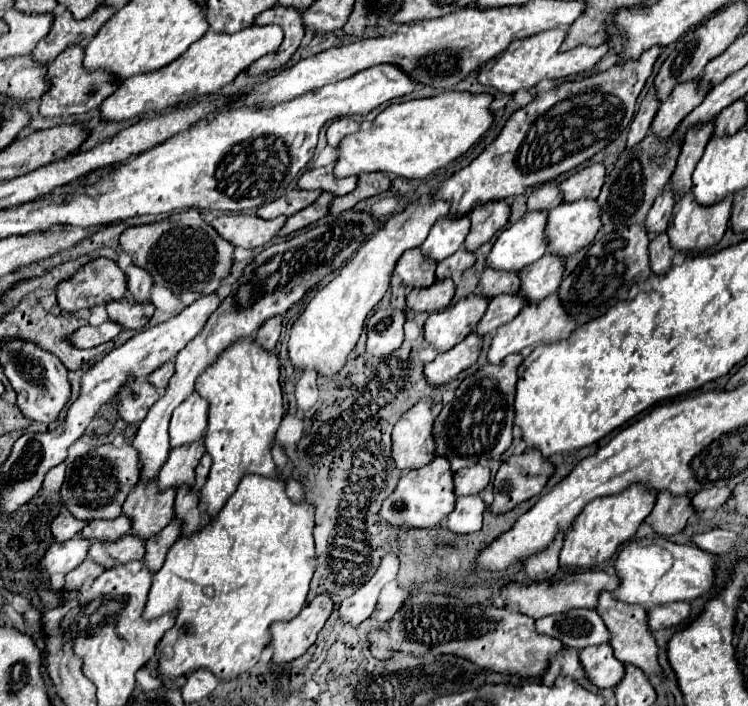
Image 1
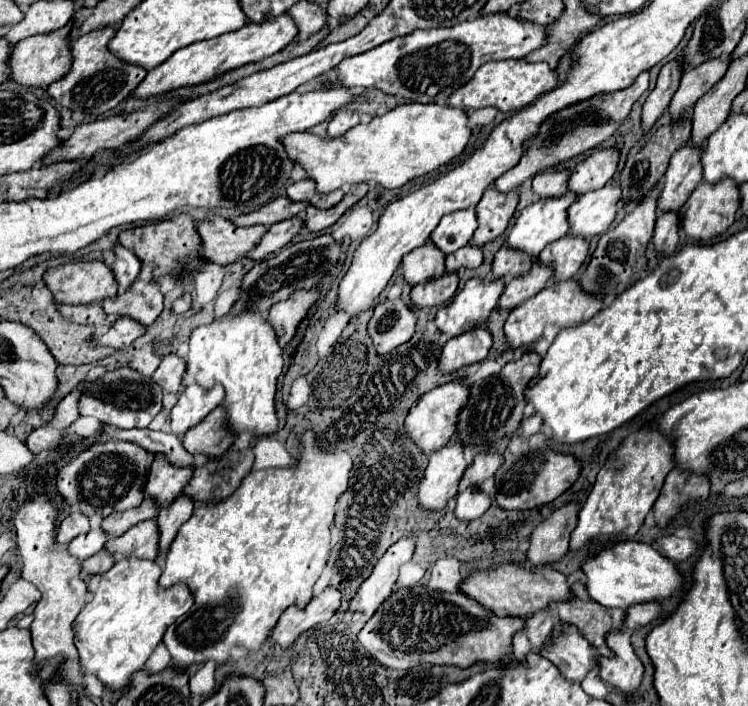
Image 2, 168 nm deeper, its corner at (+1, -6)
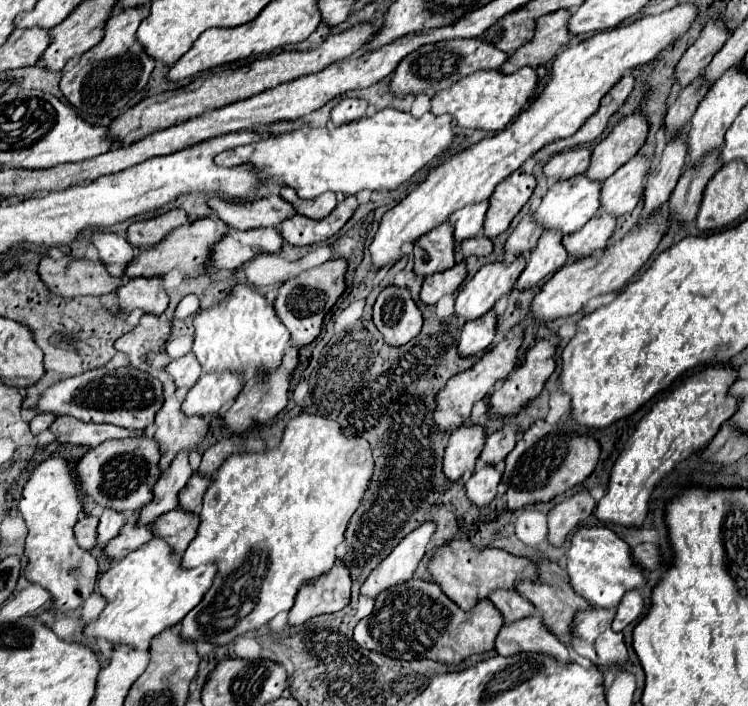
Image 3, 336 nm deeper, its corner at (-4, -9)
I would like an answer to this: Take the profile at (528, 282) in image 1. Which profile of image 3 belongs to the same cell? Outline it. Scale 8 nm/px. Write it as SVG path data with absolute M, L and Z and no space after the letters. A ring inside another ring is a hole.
M594 215L578 233L572 235L564 235L562 237L562 245L568 251L570 257L576 259L584 259L594 255L596 251L600 251L602 247L606 247L612 231L614 231L614 217L612 215Z

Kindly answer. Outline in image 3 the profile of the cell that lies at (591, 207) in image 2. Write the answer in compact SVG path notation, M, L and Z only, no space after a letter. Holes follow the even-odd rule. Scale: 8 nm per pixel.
M636 155L626 165L622 165L612 177L602 183L600 191L600 211L612 217L630 213L642 197L644 177L650 171L650 157Z

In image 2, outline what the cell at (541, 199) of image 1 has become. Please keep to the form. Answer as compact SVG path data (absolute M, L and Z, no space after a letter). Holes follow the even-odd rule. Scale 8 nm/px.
M549 168L545 172L539 172L533 178L533 190L539 198L557 198L567 192L569 182L569 170L567 168Z

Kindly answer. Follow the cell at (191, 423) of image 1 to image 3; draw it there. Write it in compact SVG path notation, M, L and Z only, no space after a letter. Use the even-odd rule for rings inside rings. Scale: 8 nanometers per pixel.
M204 373L188 391L182 413L192 417L218 415L220 407L234 401L242 389L242 379L236 373Z

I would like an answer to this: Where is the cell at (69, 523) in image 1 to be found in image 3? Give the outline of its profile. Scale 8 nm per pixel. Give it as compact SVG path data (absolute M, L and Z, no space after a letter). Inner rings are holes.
M84 515L74 525L74 535L76 535L76 541L82 549L96 547L96 527L98 527L98 517L94 517L94 515Z

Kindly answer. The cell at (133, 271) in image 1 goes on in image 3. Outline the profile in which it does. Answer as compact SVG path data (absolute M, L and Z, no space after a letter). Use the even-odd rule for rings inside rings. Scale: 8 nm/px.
M94 233L92 243L96 245L104 265L118 267L122 273L126 271L126 265L130 265L130 261L134 259L134 247L116 233Z

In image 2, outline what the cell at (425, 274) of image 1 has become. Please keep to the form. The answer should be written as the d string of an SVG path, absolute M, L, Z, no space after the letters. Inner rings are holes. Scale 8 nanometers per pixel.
M427 240L421 248L411 250L403 258L401 268L405 282L409 282L411 286L423 284L433 278L439 278L445 272L445 254L431 240Z

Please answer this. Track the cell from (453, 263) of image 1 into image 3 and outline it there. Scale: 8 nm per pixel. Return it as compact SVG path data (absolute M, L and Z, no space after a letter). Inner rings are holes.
M488 237L466 239L456 245L456 261L462 263L468 257L488 257L492 253L492 241Z

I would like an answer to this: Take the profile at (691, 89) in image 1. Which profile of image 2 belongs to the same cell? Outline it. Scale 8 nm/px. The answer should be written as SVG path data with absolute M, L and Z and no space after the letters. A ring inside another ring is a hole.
M729 54L717 56L683 74L681 86L669 104L669 112L673 120L677 120L689 106L693 106L701 98L701 94L705 94L705 90L709 90L715 82L719 82L725 76L729 60L731 60Z

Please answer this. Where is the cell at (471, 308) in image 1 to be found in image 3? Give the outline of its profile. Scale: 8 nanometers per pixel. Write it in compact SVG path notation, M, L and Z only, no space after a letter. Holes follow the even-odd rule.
M514 257L508 267L504 263L484 265L472 281L468 281L456 297L456 317L472 321L488 313L494 303L512 291L512 285L526 267L524 257Z

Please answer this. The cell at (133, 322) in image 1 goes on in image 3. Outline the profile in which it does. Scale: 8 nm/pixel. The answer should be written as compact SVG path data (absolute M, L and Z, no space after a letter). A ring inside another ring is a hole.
M158 277L130 279L116 293L118 293L118 303L122 313L132 313L134 309L140 309L144 313L162 315L168 307L168 295L160 291Z

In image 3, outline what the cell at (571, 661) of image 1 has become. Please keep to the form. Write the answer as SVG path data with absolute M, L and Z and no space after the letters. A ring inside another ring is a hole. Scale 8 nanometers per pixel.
M496 591L490 595L490 601L502 611L504 615L504 623L514 623L520 619L526 619L530 615L536 613L534 605L530 605L530 601L526 601L526 597L512 593L512 591Z

